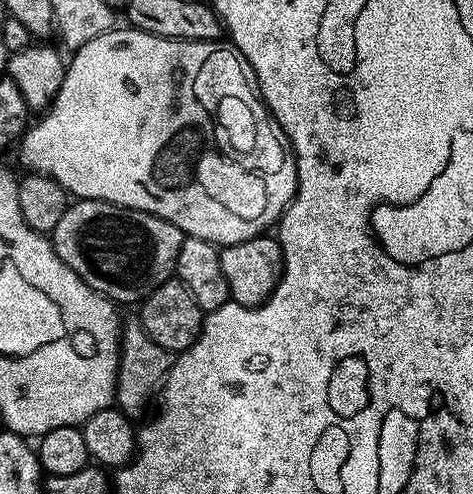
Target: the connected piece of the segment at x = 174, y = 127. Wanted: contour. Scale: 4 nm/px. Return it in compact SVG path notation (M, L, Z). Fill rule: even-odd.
M134 28L117 29L107 29L96 38L84 42L70 55L72 58L66 63L63 83L49 108L44 109L40 113L44 114L36 122L34 119L21 135L17 146L20 160L34 173L55 178L57 184L65 187L68 195L76 199L98 200L104 204L112 202L115 206L127 206L128 211L144 210L146 214L156 214L174 229L176 226L177 229L184 230L184 235L213 242L219 248L232 246L270 231L294 198L299 173L295 170L295 153L291 151L291 140L283 130L277 129L269 107L259 96L255 75L251 73L251 67L244 64L242 54L229 48L228 43L223 40L206 42L192 38L162 38Z

